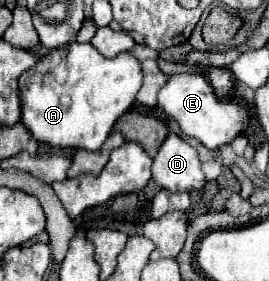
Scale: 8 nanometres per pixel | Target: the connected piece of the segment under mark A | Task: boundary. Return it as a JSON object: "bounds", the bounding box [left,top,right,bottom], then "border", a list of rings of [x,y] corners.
{"bounds":[20,43,142,151],"border":[[[70,43],[60,49],[54,49],[40,57],[34,69],[22,73],[20,77],[20,97],[22,97],[22,117],[20,123],[30,131],[38,143],[46,143],[56,149],[86,149],[96,151],[106,141],[116,119],[128,111],[134,103],[134,97],[142,85],[142,69],[136,57],[130,53],[120,53],[114,59],[102,57],[90,43]]]}

